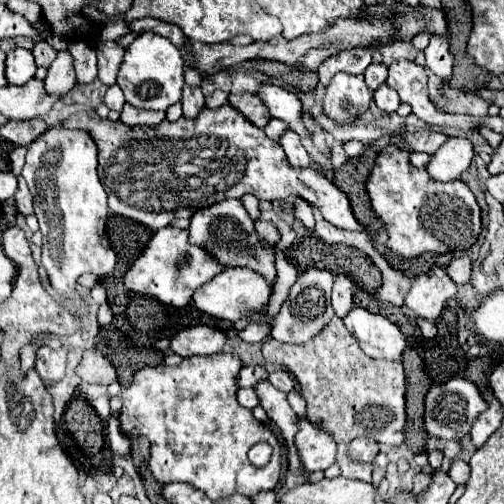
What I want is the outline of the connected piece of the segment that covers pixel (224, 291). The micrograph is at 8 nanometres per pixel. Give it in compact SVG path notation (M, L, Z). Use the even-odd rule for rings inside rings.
M227 267L227 271L219 273L217 277L213 277L213 281L209 281L207 285L203 285L201 289L197 289L197 293L193 295L193 303L199 311L217 317L217 319L227 319L227 321L239 321L245 319L251 311L263 311L269 303L273 289L267 283L267 279L259 273L255 273L249 267Z

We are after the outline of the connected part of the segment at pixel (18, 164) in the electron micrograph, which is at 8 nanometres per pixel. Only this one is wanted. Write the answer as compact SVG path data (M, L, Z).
M15 147L11 153L11 171L15 175L19 175L25 165L25 153L27 153L27 147Z

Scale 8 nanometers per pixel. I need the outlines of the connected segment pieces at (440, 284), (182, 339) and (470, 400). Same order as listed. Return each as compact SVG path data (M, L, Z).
M433 267L429 273L415 277L405 305L421 319L437 321L443 311L445 301L453 299L457 293L457 285L447 277L441 267Z
M195 325L179 331L171 339L171 351L175 351L181 357L191 355L213 355L223 349L227 337L215 327L209 325Z
M453 377L447 383L429 389L429 393L425 397L425 429L427 429L429 437L459 441L465 433L469 433L477 415L481 415L487 407L489 405L483 399L483 395L475 383L471 383L469 379Z

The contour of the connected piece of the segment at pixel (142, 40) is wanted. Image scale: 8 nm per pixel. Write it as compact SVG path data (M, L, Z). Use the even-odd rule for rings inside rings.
M147 31L139 35L123 55L123 63L117 73L117 85L125 93L125 101L139 109L153 109L153 111L167 111L169 105L181 101L183 89L183 57L179 49L165 37Z

